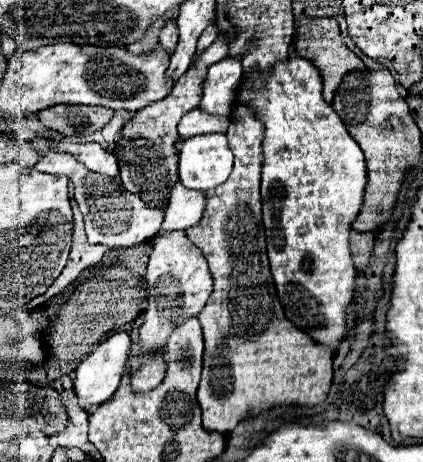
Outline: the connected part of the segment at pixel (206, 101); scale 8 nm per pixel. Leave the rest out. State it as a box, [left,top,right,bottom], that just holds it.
[201,56,243,116]

